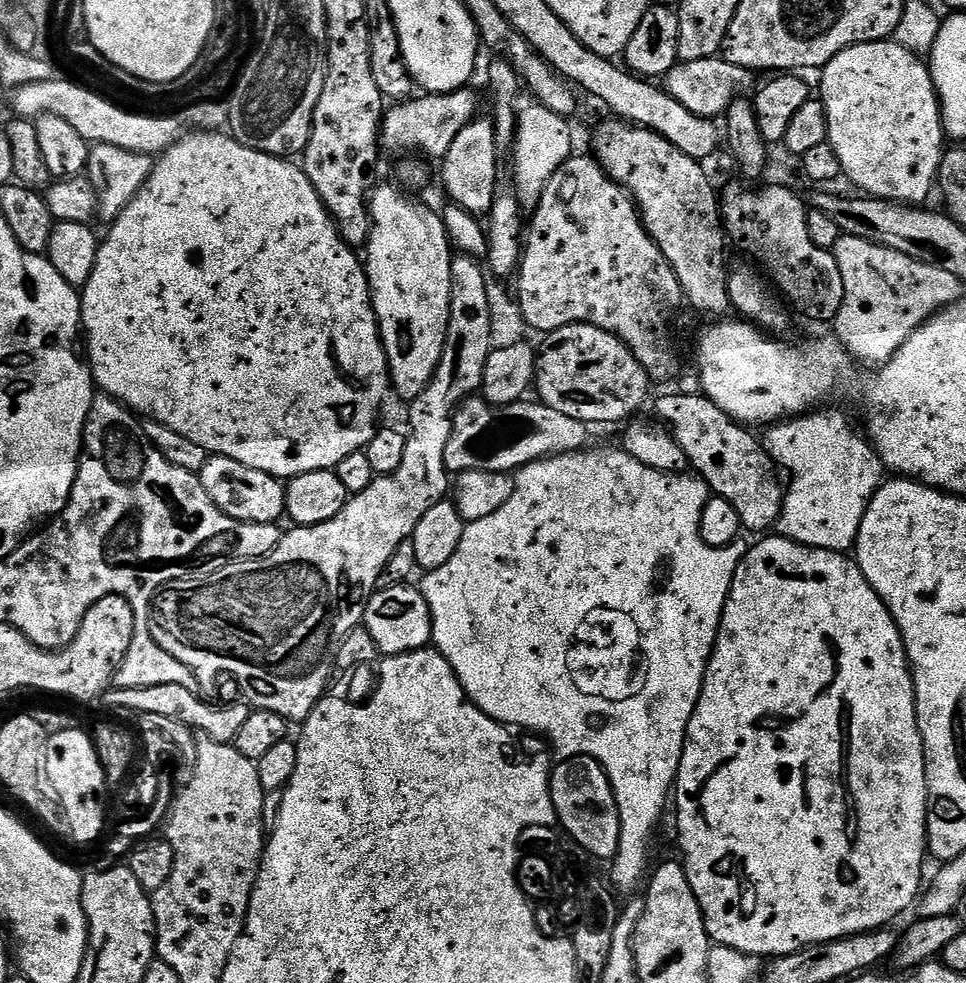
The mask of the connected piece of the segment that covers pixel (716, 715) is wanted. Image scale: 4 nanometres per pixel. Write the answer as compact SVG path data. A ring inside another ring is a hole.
M779 534L760 538L756 545L740 557L740 565L734 574L734 582L730 586L730 594L726 598L724 613L720 619L720 629L716 635L716 645L712 647L712 656L708 659L708 669L704 675L704 685L696 703L694 714L688 723L688 735L684 738L684 749L680 765L676 771L674 785L674 804L676 800L676 836L680 839L679 859L684 865L684 874L694 890L694 898L698 898L700 912L704 916L704 925L708 931L708 939L713 945L738 950L747 956L757 958L775 958L789 956L812 944L825 944L831 940L844 940L847 936L856 936L859 932L874 932L891 925L895 916L900 916L908 907L917 903L922 892L920 884L920 867L926 857L926 841L928 838L928 791L926 790L926 772L924 766L924 747L916 722L916 695L912 685L912 670L908 663L908 655L904 653L904 643L900 637L898 626L888 612L882 598L870 586L868 579L856 564L843 552L831 552L821 548L807 548L801 544L787 540Z

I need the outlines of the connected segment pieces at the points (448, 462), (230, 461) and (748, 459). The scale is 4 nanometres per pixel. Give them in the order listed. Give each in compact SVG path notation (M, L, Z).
M469 398L456 409L452 417L450 438L446 442L446 458L444 467L449 473L457 472L502 472L515 473L517 468L533 464L535 460L543 460L549 456L558 456L562 452L579 452L585 447L585 425L570 418L566 414L558 414L558 410L549 408L543 402L528 404L490 404L483 398Z
M209 455L206 466L198 474L200 485L205 494L230 518L238 522L251 524L274 524L285 515L285 485L270 474L262 474L262 470L250 470L250 466L242 466L242 462L234 462L234 458Z
M703 394L697 396L664 396L656 404L656 412L663 423L670 429L672 437L678 446L682 446L684 459L690 465L691 471L708 485L715 495L720 496L734 510L738 510L738 518L745 529L756 534L764 534L780 519L780 512L784 509L784 494L786 491L782 480L779 480L778 469L772 463L763 443L751 436L747 427L731 420L714 402Z

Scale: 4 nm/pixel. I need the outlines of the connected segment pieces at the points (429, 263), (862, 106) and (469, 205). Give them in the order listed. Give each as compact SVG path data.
M377 183L370 193L368 202L368 216L372 220L372 229L368 235L368 243L366 251L368 251L368 260L366 256L366 271L368 273L368 285L372 291L372 309L376 315L376 321L380 327L380 337L384 343L386 350L386 358L388 359L388 375L390 377L390 388L393 393L396 392L400 396L405 396L405 401L411 402L415 400L418 394L422 394L422 390L426 390L426 386L434 378L434 374L438 370L438 362L444 353L446 346L446 338L448 337L448 323L450 322L450 298L452 297L452 258L454 249L448 238L448 231L444 225L444 217L439 211L436 212L432 208L427 208L424 204L419 204L416 200L411 200L409 193L403 187L392 184Z
M889 38L855 44L842 50L829 64L824 65L819 76L818 96L826 106L828 143L834 154L838 154L841 173L849 176L864 191L861 193L869 197L895 200L909 206L927 205L932 192L934 196L940 163L946 151L940 98L936 95L929 65L919 55Z
M477 118L472 120L454 138L450 150L444 155L439 165L440 176L444 179L444 192L447 199L457 204L471 216L484 218L491 213L492 203L496 201L498 187L496 188L496 125L491 119Z

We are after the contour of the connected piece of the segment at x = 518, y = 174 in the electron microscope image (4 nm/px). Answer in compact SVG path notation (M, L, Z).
M535 102L529 104L529 108L521 107L516 117L516 137L512 143L510 155L512 155L513 184L511 187L514 189L516 199L520 202L521 209L525 213L531 214L535 212L538 202L542 198L542 190L546 190L546 182L556 173L558 166L565 164L569 156L573 155L574 148L572 148L572 128L565 117L554 114L554 110L541 104Z

